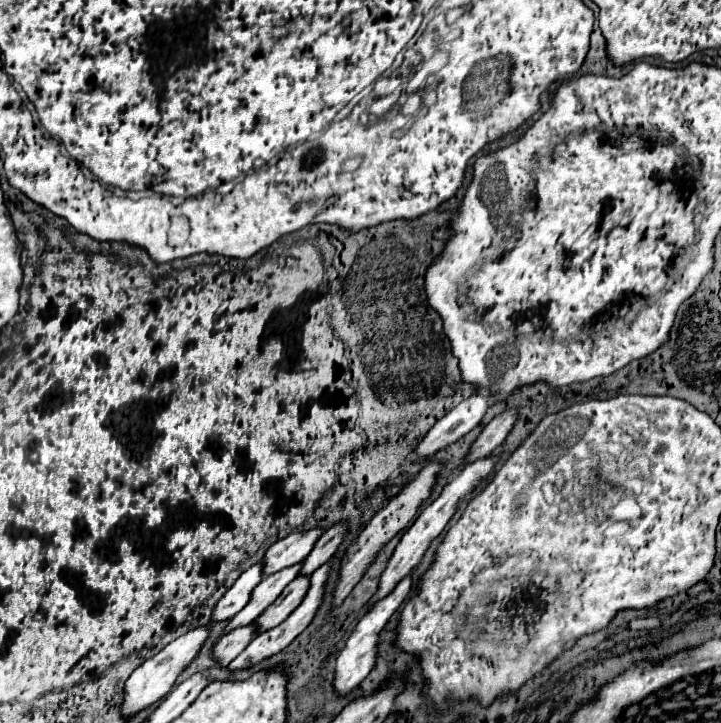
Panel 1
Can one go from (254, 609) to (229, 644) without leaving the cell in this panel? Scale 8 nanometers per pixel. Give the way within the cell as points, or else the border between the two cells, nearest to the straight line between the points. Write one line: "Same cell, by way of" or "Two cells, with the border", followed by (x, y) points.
Two cells, with the border (225, 633), (228, 634), (230, 631), (232, 631), (232, 629), (235, 629), (237, 626), (241, 624), (251, 623), (251, 620), (258, 620)

